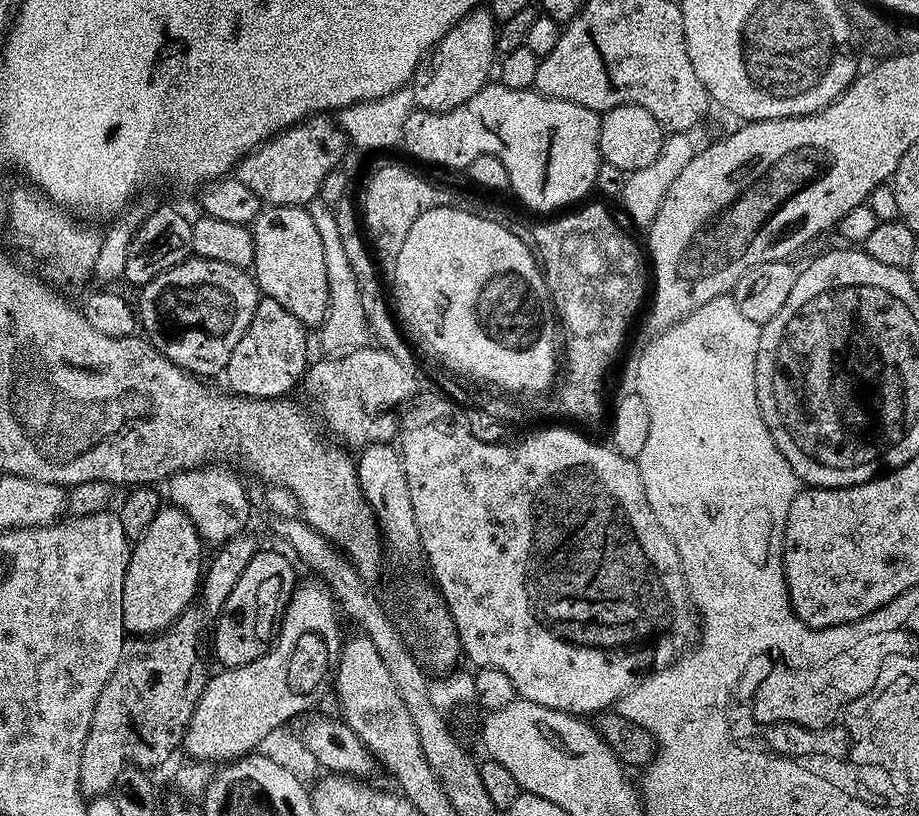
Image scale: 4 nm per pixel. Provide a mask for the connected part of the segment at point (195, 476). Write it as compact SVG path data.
M205 466L178 472L167 481L168 496L166 492L166 500L171 507L181 508L188 515L190 522L205 545L223 546L228 541L235 539L236 536L241 535L247 529L244 527L247 526L248 519L254 516L252 505L247 498L245 481L242 482L239 478L241 479L235 471L226 466Z

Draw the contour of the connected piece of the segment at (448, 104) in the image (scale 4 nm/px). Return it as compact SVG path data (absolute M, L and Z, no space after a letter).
M481 6L463 16L451 30L438 41L430 55L416 69L415 76L410 81L412 88L411 103L421 112L449 112L474 98L489 83L494 65L498 60L496 50L496 30L498 20L495 20Z

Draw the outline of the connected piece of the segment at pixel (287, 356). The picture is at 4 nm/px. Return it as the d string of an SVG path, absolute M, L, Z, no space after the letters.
M267 298L261 299L260 304L254 310L254 318L242 334L238 346L234 346L234 354L230 354L230 362L222 373L223 379L228 379L228 384L237 396L249 396L251 400L275 400L289 395L288 391L304 376L304 367L308 364L308 336L306 325L290 310L286 310L278 302Z

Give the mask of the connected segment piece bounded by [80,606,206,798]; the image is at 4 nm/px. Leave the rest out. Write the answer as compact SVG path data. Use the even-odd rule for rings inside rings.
M189 606L163 632L151 638L125 639L122 658L98 694L93 718L80 755L80 790L85 797L103 796L116 787L116 780L129 766L153 770L181 751L188 723L204 693L204 620L199 607Z

